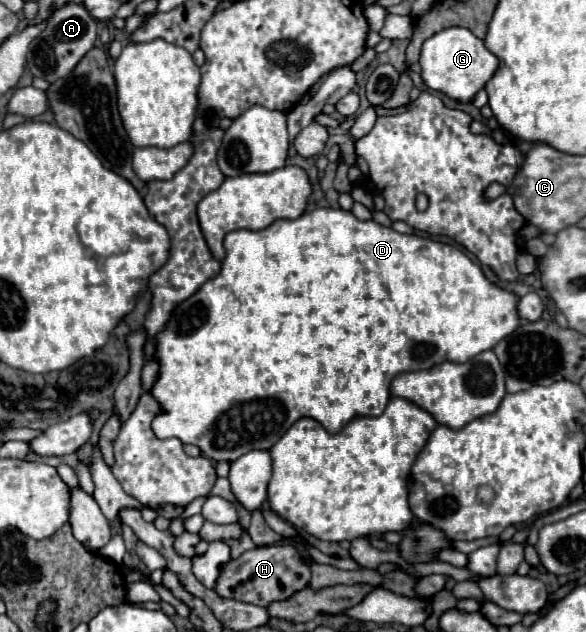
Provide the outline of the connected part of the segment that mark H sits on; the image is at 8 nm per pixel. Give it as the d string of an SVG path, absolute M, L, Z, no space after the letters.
M295 544L257 546L253 550L243 552L237 560L231 560L223 568L215 592L221 598L233 598L255 606L269 606L277 600L287 600L295 592L307 588L309 580L311 580L311 568Z

